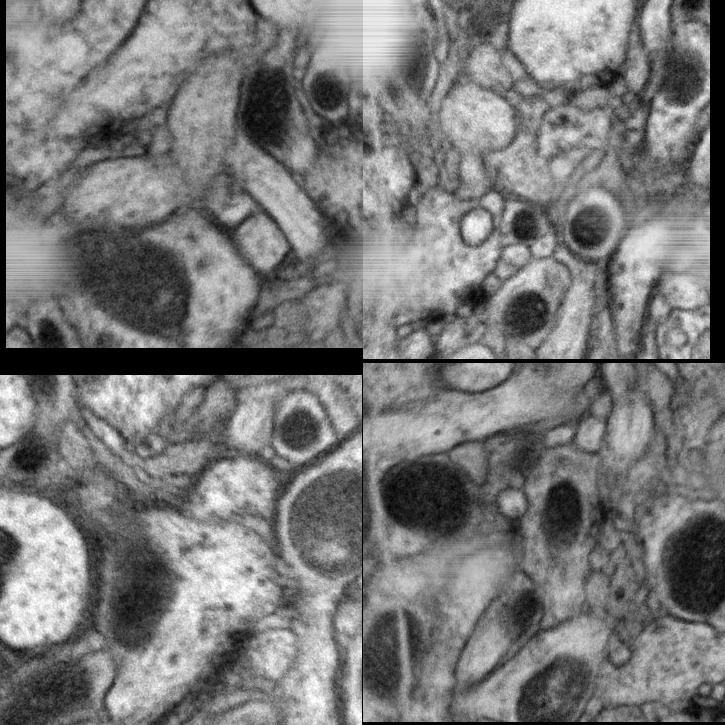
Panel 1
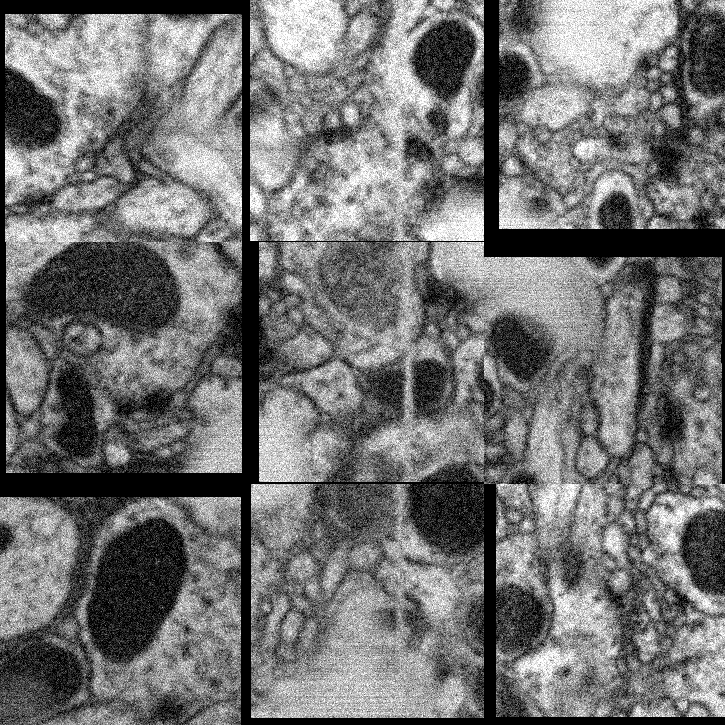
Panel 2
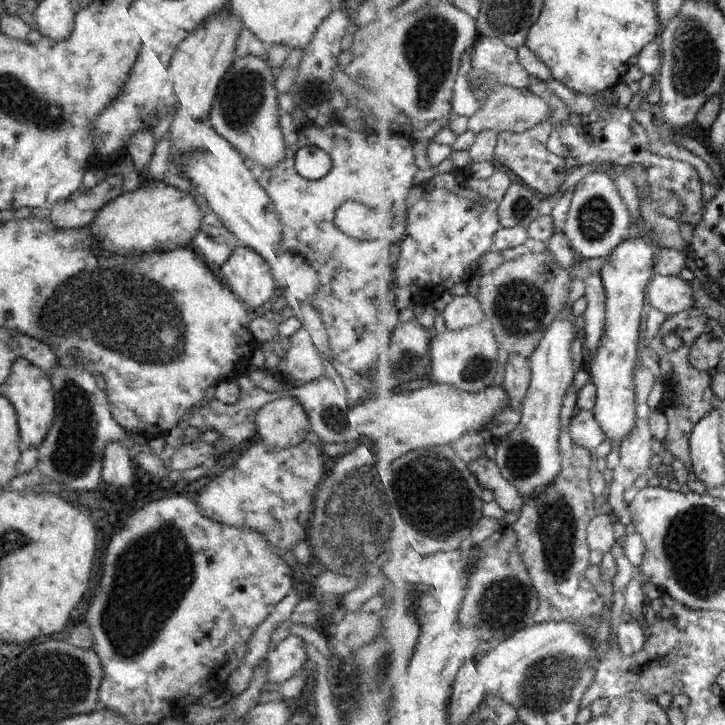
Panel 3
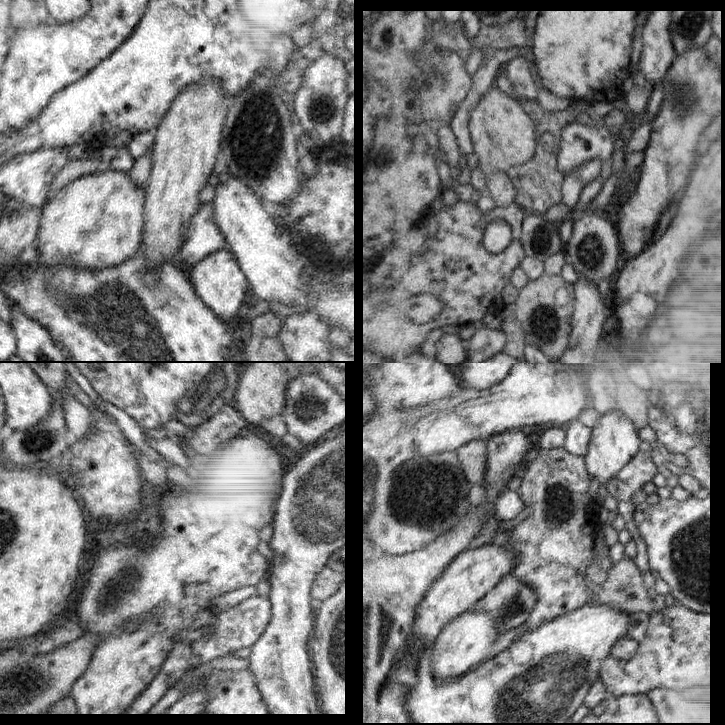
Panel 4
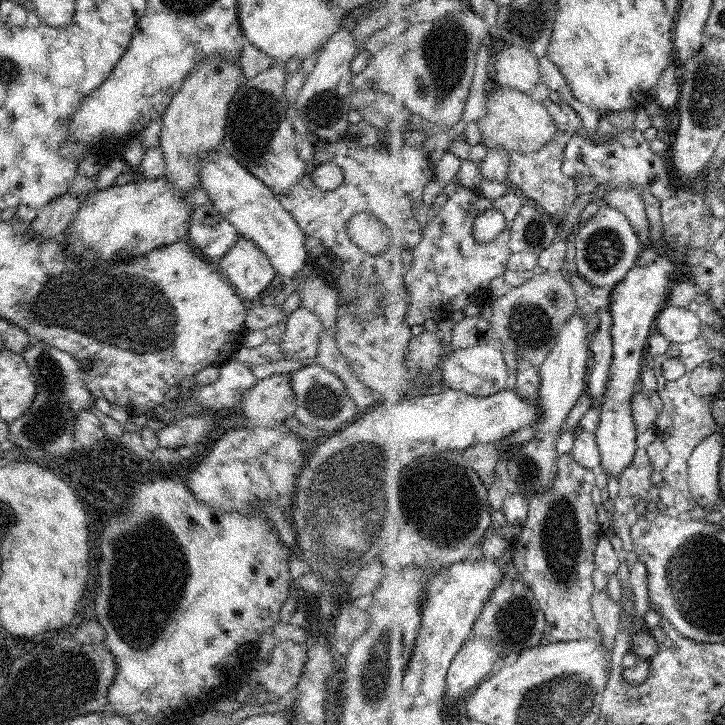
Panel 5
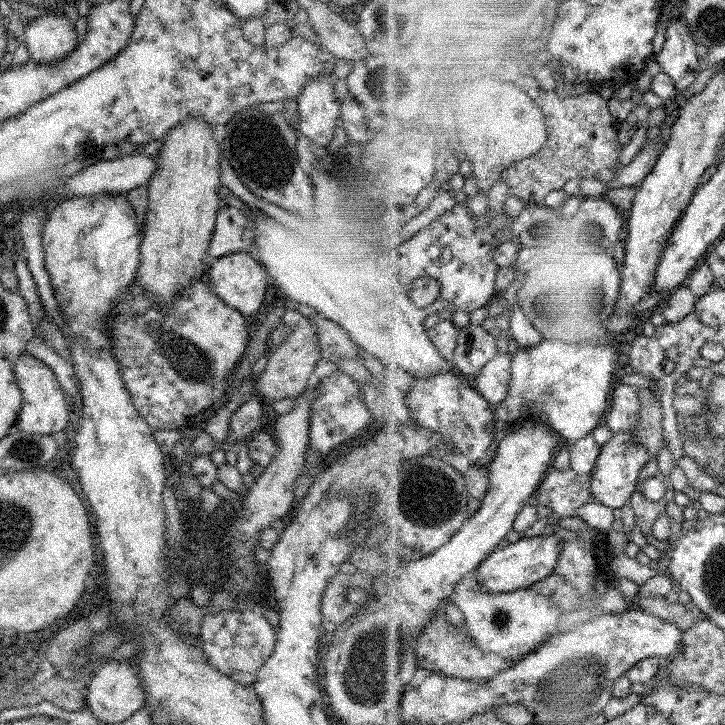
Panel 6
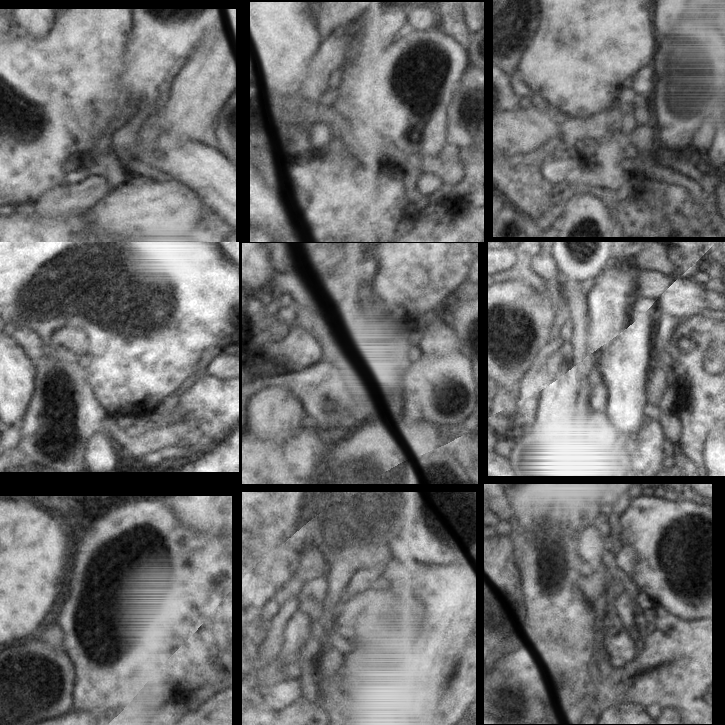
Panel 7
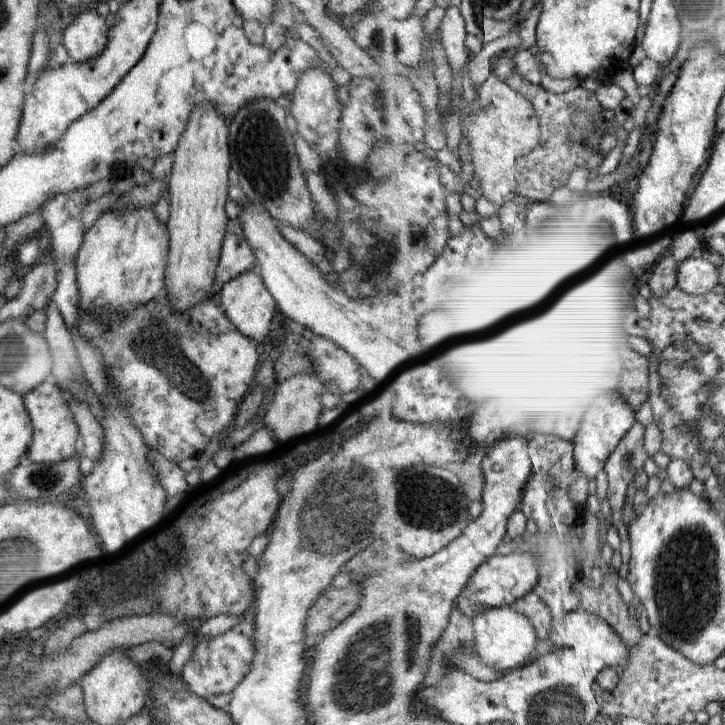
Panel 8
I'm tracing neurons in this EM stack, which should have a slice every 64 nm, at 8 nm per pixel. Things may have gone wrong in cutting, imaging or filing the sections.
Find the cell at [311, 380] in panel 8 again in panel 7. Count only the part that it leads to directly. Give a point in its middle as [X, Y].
[275, 415]

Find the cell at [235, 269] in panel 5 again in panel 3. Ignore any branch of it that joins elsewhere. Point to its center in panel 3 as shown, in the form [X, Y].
[246, 272]

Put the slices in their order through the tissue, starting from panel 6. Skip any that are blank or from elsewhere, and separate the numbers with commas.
6, 8, 4, 1, 5, 3, 7, 2

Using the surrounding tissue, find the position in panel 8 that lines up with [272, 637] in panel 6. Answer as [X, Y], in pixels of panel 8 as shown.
[247, 656]

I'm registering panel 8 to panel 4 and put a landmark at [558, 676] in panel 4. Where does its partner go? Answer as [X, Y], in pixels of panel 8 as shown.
[566, 707]

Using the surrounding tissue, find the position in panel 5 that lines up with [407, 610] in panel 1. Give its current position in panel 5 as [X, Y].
[403, 619]

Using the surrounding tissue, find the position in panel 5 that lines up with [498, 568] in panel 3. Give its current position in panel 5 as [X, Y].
[502, 588]

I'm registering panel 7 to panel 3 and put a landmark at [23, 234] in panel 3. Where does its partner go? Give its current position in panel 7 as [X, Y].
[6, 233]

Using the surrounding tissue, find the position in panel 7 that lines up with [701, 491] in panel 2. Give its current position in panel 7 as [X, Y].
[677, 494]

